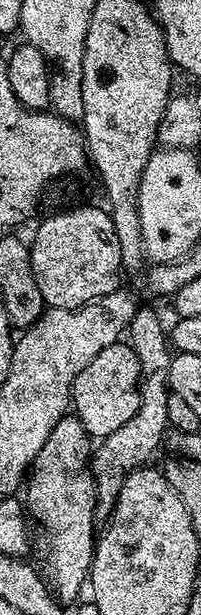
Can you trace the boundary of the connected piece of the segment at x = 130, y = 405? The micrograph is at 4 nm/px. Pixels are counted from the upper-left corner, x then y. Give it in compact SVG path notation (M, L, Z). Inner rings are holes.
M126 341L115 342L103 349L92 362L85 367L71 389L71 405L75 417L81 420L85 432L92 439L102 440L109 437L117 428L133 420L139 407L139 373L141 364L137 360L137 352L127 345Z

